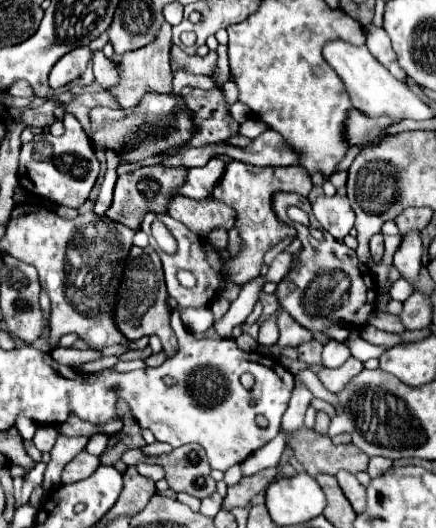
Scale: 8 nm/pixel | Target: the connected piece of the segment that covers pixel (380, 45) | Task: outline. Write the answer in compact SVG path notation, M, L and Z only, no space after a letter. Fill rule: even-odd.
M373 23L365 27L365 35L367 35L367 49L371 51L371 55L381 63L385 65L399 81L405 81L407 73L401 69L401 65L397 63L397 57L395 57L395 51L391 49L391 41L385 33L383 27L375 27Z

